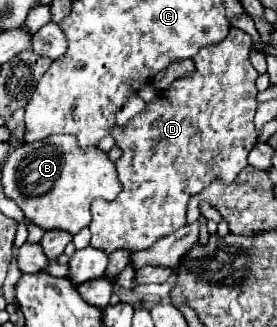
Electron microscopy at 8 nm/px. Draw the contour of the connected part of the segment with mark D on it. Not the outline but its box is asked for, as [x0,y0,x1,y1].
[89,28,257,254]

